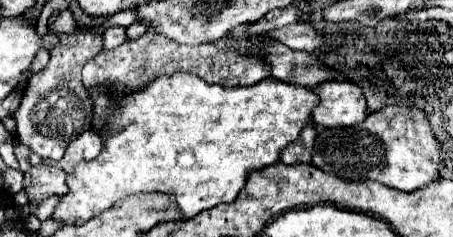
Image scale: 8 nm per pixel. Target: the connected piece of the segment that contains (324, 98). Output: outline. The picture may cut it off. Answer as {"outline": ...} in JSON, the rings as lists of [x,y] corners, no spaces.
{"outline":[[[326,80],[314,88],[320,102],[312,110],[312,120],[326,126],[356,126],[366,116],[366,100],[362,88],[350,80]]]}

